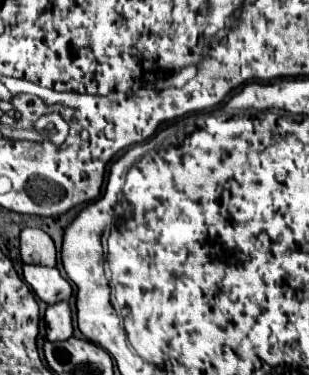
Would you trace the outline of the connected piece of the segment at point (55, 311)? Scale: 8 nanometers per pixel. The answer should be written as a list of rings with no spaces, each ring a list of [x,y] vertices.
[[[65,301],[53,303],[45,311],[45,333],[49,341],[65,341],[73,335],[71,309]]]

